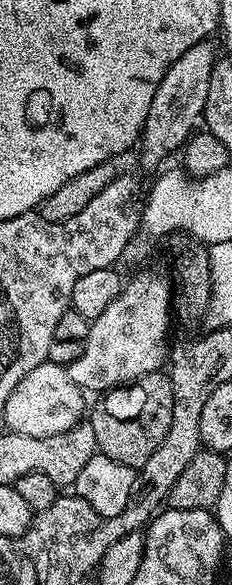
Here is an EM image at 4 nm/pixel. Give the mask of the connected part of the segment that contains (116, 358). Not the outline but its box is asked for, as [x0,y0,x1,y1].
[65,269,173,392]

